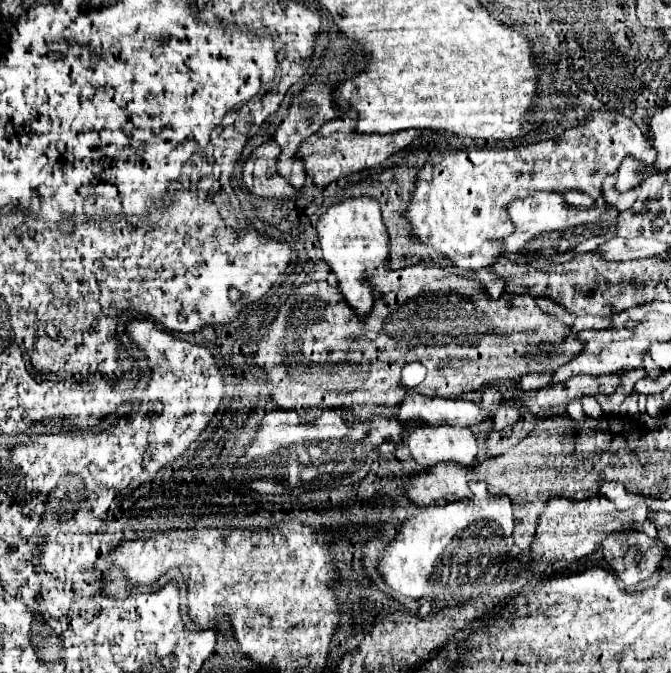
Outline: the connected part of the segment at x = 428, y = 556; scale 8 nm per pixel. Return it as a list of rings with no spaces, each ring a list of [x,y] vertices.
[[[482,482],[472,483],[471,490],[471,498],[460,499],[444,507],[434,507],[416,515],[414,519],[408,519],[402,525],[398,537],[384,549],[378,559],[378,571],[388,583],[388,587],[414,599],[432,595],[436,563],[450,541],[461,538],[464,533],[472,533],[484,539],[484,526],[490,527],[492,521],[499,521],[499,515],[513,515],[512,502],[508,496],[492,494]]]

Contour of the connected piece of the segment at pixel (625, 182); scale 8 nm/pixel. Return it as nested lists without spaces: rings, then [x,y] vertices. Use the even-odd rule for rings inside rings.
[[[624,159],[624,163],[620,165],[620,171],[616,175],[616,189],[620,193],[624,193],[636,185],[636,169],[644,169],[644,165],[636,163],[636,159]]]

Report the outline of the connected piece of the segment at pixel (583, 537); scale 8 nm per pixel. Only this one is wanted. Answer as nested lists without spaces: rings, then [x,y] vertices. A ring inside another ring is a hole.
[[[554,497],[552,505],[538,519],[530,552],[540,552],[540,555],[545,555],[545,561],[555,561],[553,555],[562,555],[560,558],[569,558],[567,555],[572,555],[572,558],[587,558],[590,553],[596,551],[602,539],[606,539],[610,533],[622,533],[633,528],[637,523],[633,515],[632,510],[619,511],[614,507],[614,503],[610,503],[604,497],[586,499],[582,505],[562,501],[562,497]],[[610,517],[615,519],[613,522],[619,522],[619,526],[611,532],[610,525],[608,525]]]

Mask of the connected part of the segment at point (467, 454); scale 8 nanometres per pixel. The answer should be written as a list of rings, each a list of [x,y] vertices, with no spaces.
[[[440,425],[420,431],[424,431],[424,435],[408,439],[408,445],[412,449],[412,457],[424,469],[440,461],[454,461],[468,467],[478,457],[478,443],[468,427],[456,429],[450,425]]]

